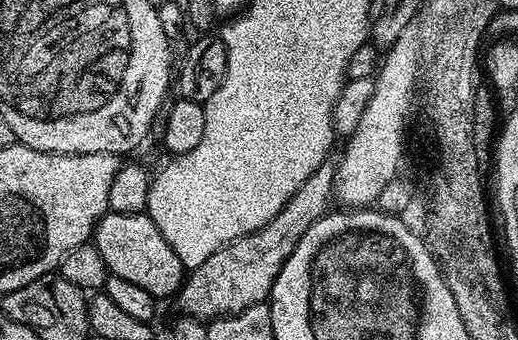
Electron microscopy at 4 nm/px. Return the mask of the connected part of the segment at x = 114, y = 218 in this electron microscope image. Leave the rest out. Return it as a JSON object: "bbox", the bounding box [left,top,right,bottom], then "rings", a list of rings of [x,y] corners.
{"bbox":[93,211,185,301],"rings":[[[111,211],[99,220],[93,236],[95,248],[105,257],[105,265],[110,274],[125,277],[132,285],[145,289],[145,293],[154,295],[156,300],[163,301],[176,294],[183,286],[185,268],[173,253],[173,245],[161,237],[161,229],[153,225],[146,213],[117,213]]]}

